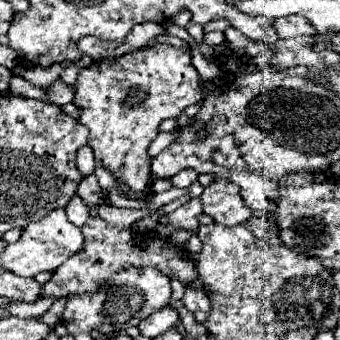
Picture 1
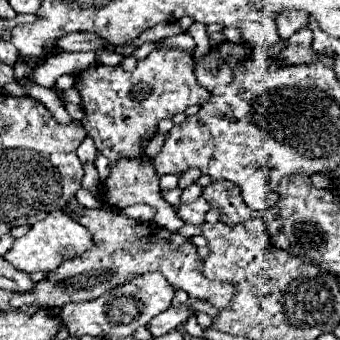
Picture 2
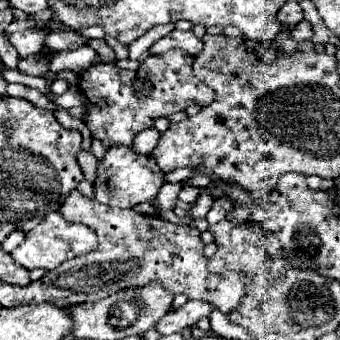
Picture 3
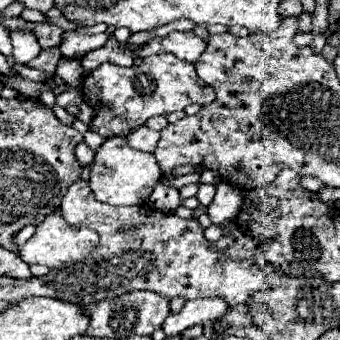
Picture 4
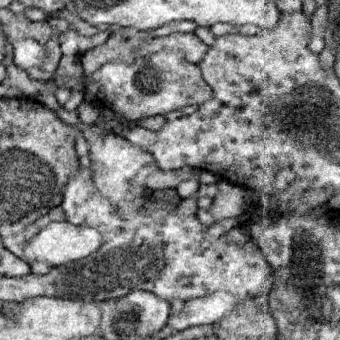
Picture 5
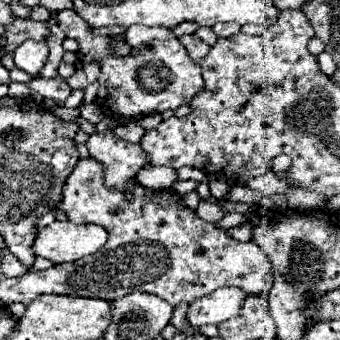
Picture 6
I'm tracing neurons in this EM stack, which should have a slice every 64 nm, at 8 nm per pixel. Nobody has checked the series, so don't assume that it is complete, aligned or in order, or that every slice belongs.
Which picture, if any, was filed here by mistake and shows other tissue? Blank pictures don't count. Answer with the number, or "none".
none

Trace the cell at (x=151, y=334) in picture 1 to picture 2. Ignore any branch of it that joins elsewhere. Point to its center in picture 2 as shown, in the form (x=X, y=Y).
(x=174, y=318)

